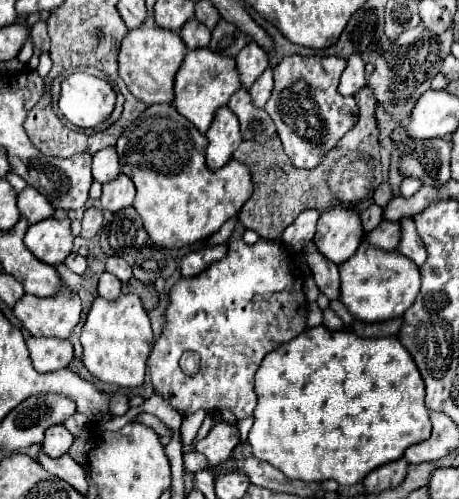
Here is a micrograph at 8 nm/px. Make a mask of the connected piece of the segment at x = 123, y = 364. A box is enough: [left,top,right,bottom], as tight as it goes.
[80,294,152,388]

